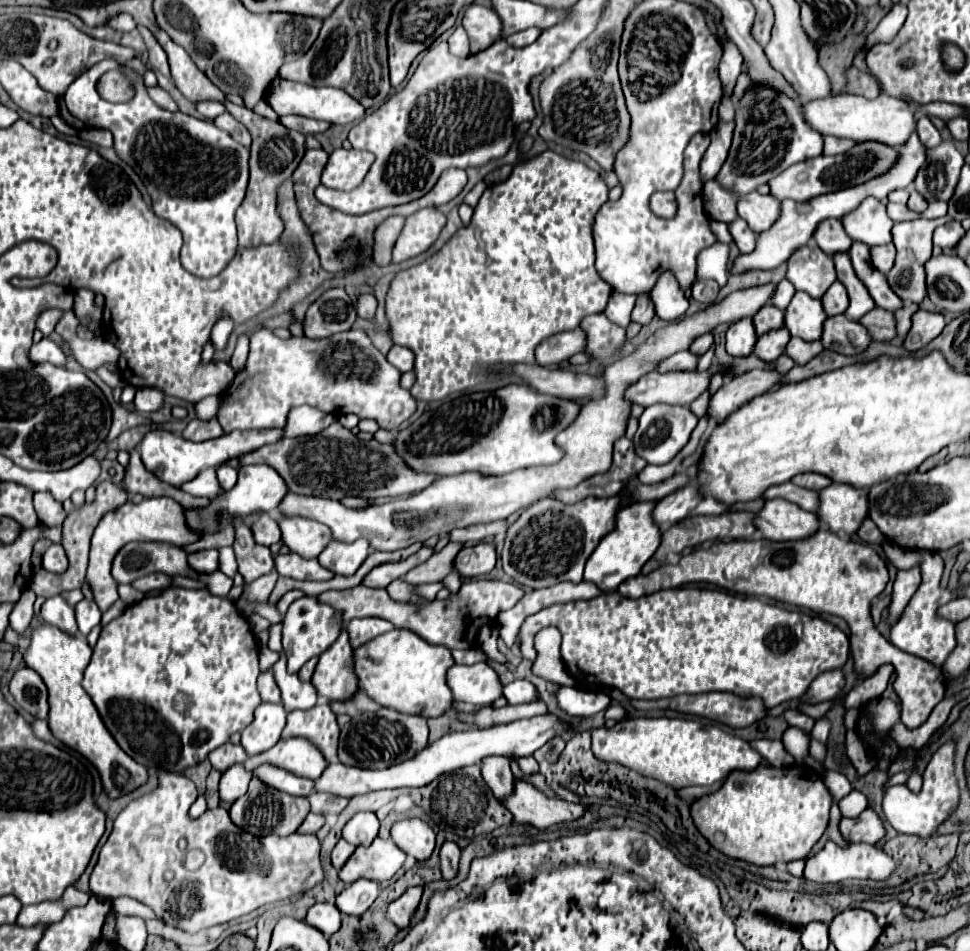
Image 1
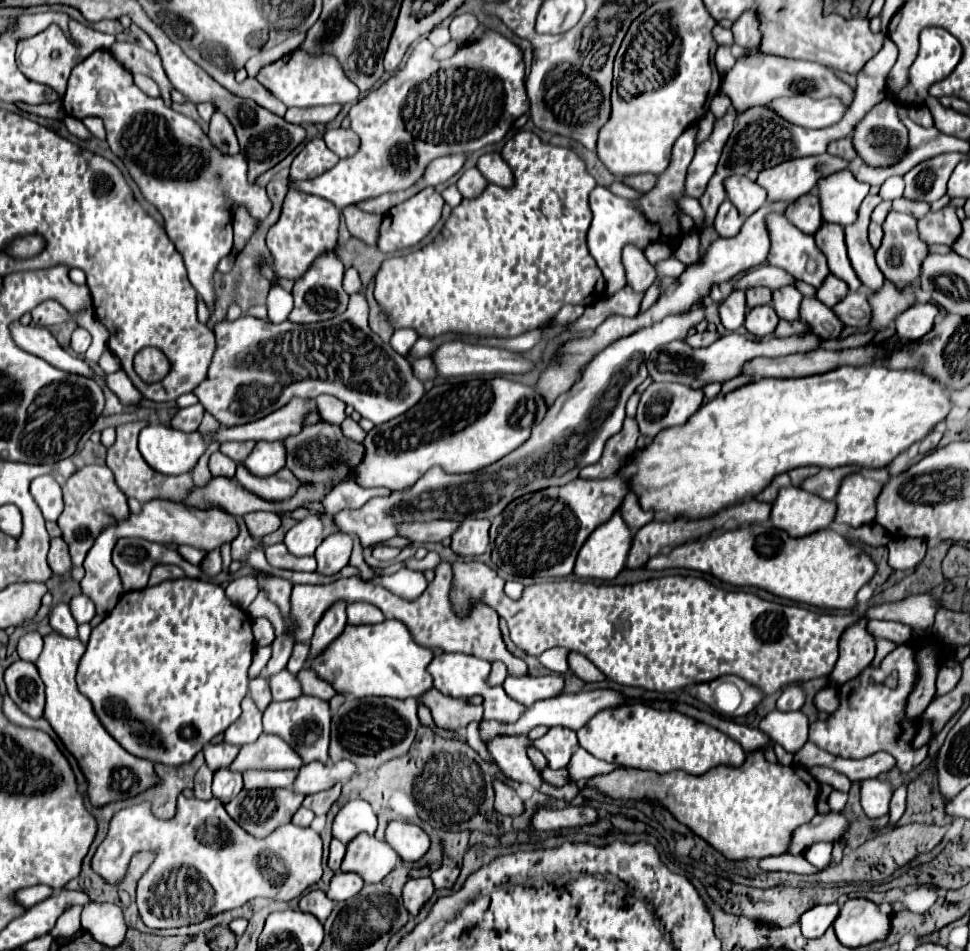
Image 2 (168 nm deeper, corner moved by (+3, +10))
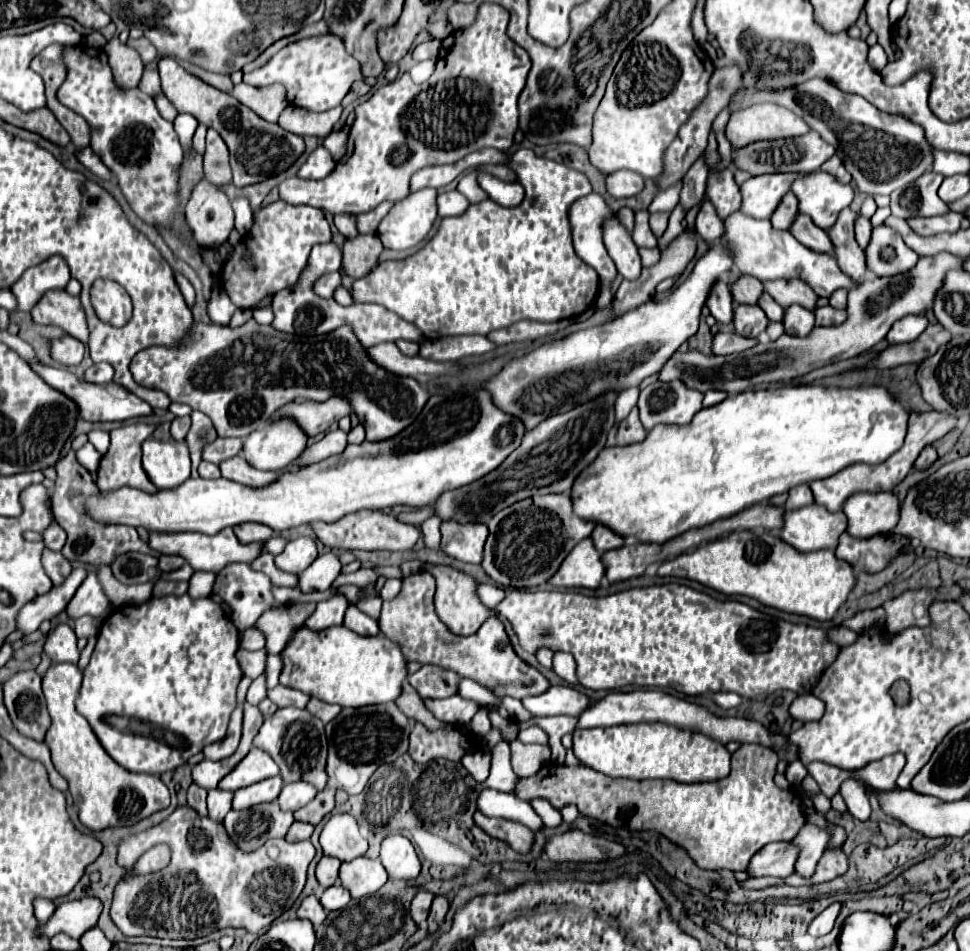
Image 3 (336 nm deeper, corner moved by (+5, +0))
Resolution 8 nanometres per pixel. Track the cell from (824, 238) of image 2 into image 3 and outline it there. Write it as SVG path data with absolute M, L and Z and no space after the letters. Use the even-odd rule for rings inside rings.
M799 214L797 222L793 222L793 230L789 230L801 244L809 246L815 252L833 252L833 244L829 242L829 236L825 230L813 224L813 220L805 214Z

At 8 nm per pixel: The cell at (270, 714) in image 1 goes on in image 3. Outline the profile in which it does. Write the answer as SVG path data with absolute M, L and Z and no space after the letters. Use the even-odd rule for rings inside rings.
M235 708L233 714L231 714L231 720L229 720L229 730L227 730L227 736L215 744L209 744L203 754L207 760L223 760L223 758L229 758L237 746L239 746L239 738L241 738L241 724L243 724L243 708Z

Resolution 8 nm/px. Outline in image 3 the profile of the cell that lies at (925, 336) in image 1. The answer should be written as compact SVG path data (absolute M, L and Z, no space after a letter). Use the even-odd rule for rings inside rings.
M905 316L901 322L895 322L887 334L889 344L903 344L903 342L913 342L925 328L927 328L927 318L923 316Z

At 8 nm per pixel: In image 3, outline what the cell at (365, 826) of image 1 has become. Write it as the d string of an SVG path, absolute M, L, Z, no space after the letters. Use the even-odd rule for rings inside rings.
M335 814L323 826L321 848L325 856L351 862L367 852L367 840L361 836L357 820L351 814Z

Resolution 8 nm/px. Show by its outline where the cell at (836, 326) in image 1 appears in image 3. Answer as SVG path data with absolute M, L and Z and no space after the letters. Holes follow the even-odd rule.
M797 304L785 308L785 318L783 318L783 326L787 334L793 336L807 336L813 326L815 326L815 316L811 310L805 310Z

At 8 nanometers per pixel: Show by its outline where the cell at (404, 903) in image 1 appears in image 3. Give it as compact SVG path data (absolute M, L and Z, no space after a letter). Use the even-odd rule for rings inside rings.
M421 890L415 894L413 902L411 902L411 916L417 924L421 924L423 920L427 920L427 914L429 914L429 908L431 908L431 902L433 902L435 894L427 892L427 890Z

